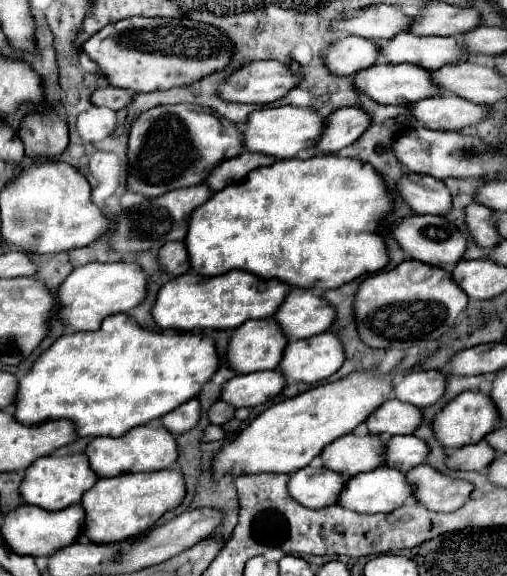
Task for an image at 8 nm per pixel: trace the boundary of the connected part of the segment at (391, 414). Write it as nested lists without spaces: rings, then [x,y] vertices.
[[[387,400],[383,402],[369,418],[365,420],[369,434],[383,434],[383,436],[395,436],[395,434],[411,434],[421,424],[421,410],[415,406],[405,406],[403,402]]]

